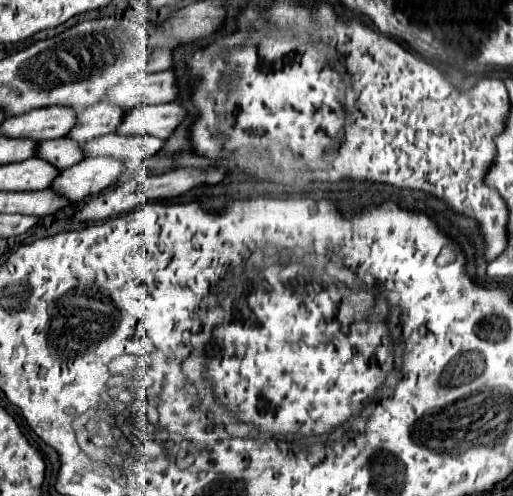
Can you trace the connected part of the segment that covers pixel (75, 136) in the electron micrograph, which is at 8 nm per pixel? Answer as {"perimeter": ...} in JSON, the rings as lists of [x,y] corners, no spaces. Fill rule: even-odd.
{"perimeter":[[[96,102],[78,112],[76,126],[66,136],[70,140],[84,144],[92,138],[110,134],[116,122],[120,122],[120,114],[124,114],[124,110],[120,110],[118,106],[112,106],[110,102]]]}

